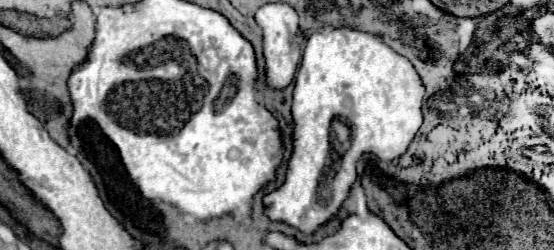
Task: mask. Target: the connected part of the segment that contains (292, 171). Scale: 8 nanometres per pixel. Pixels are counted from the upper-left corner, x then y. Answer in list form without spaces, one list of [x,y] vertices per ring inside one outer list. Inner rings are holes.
[[[352,28],[314,32],[306,42],[294,82],[294,152],[288,162],[286,182],[272,194],[264,196],[268,218],[296,226],[300,232],[312,232],[334,218],[356,180],[356,160],[364,152],[372,152],[380,160],[402,156],[422,124],[424,100],[426,92],[414,66],[384,44],[382,38]]]

